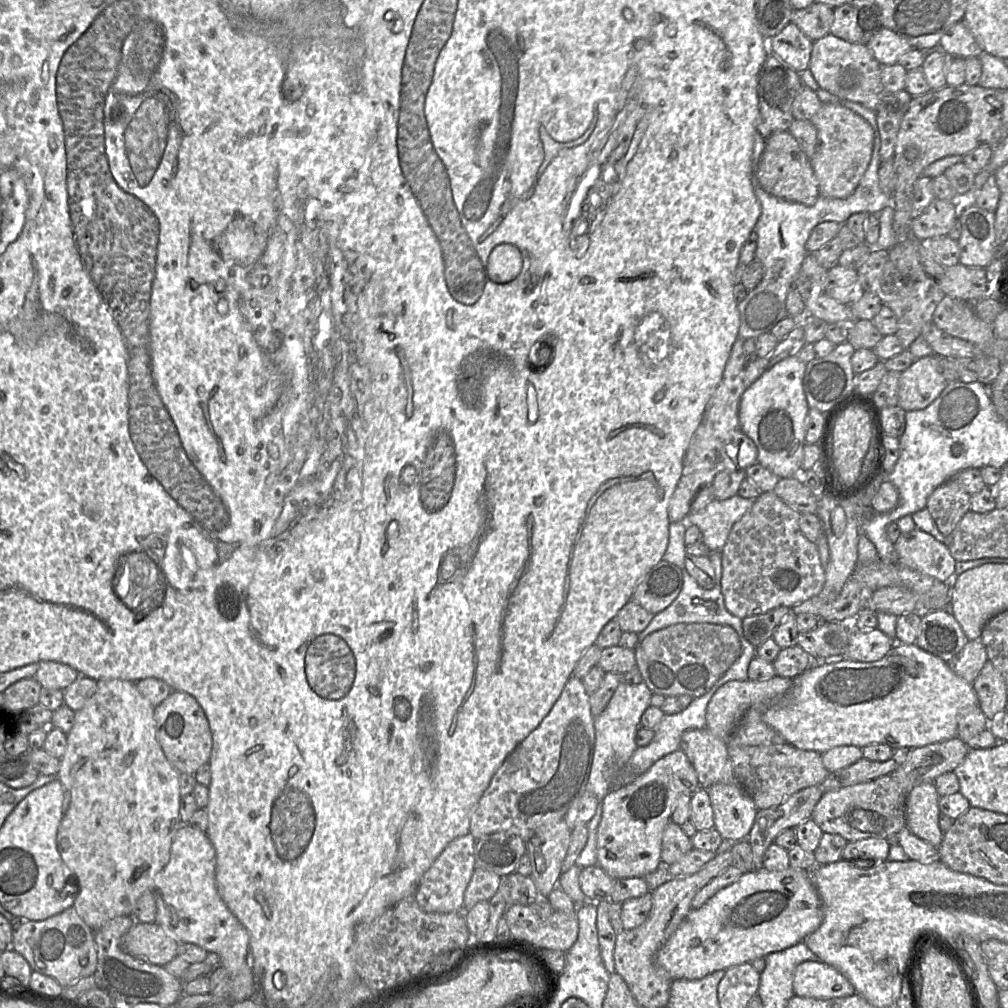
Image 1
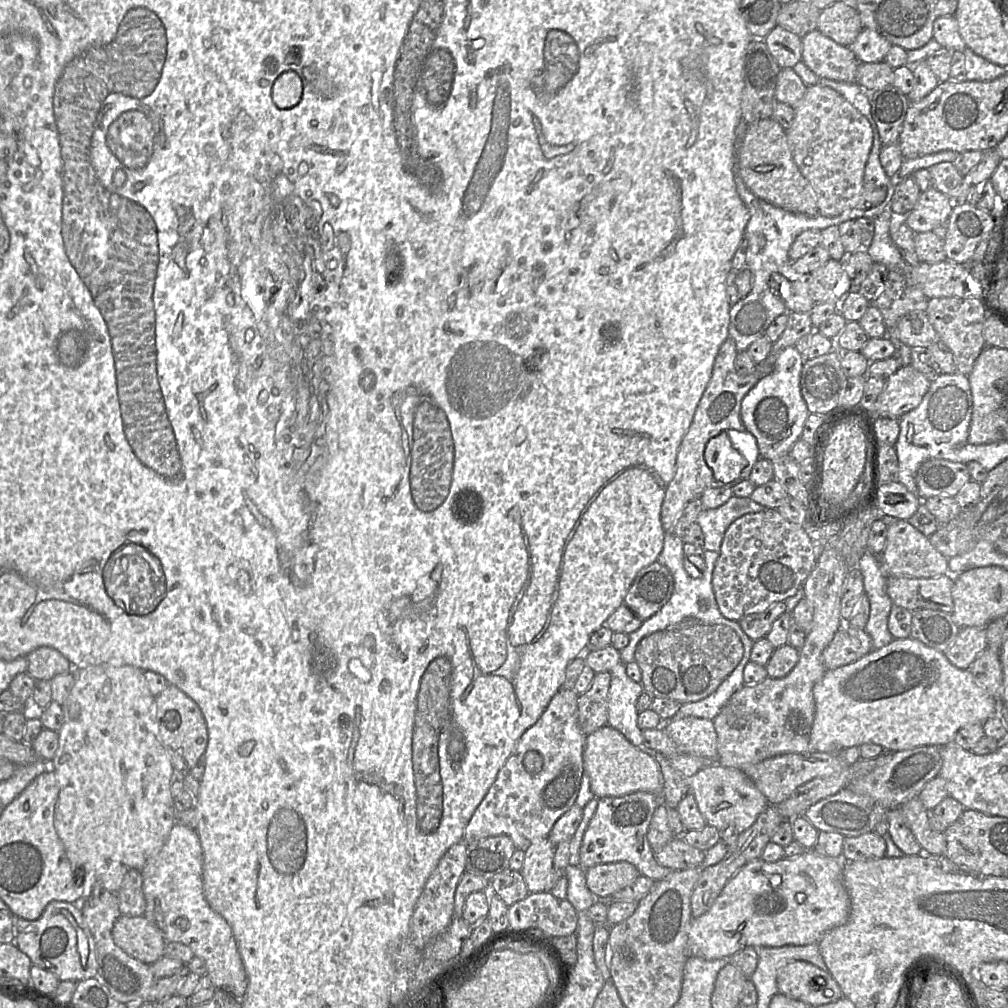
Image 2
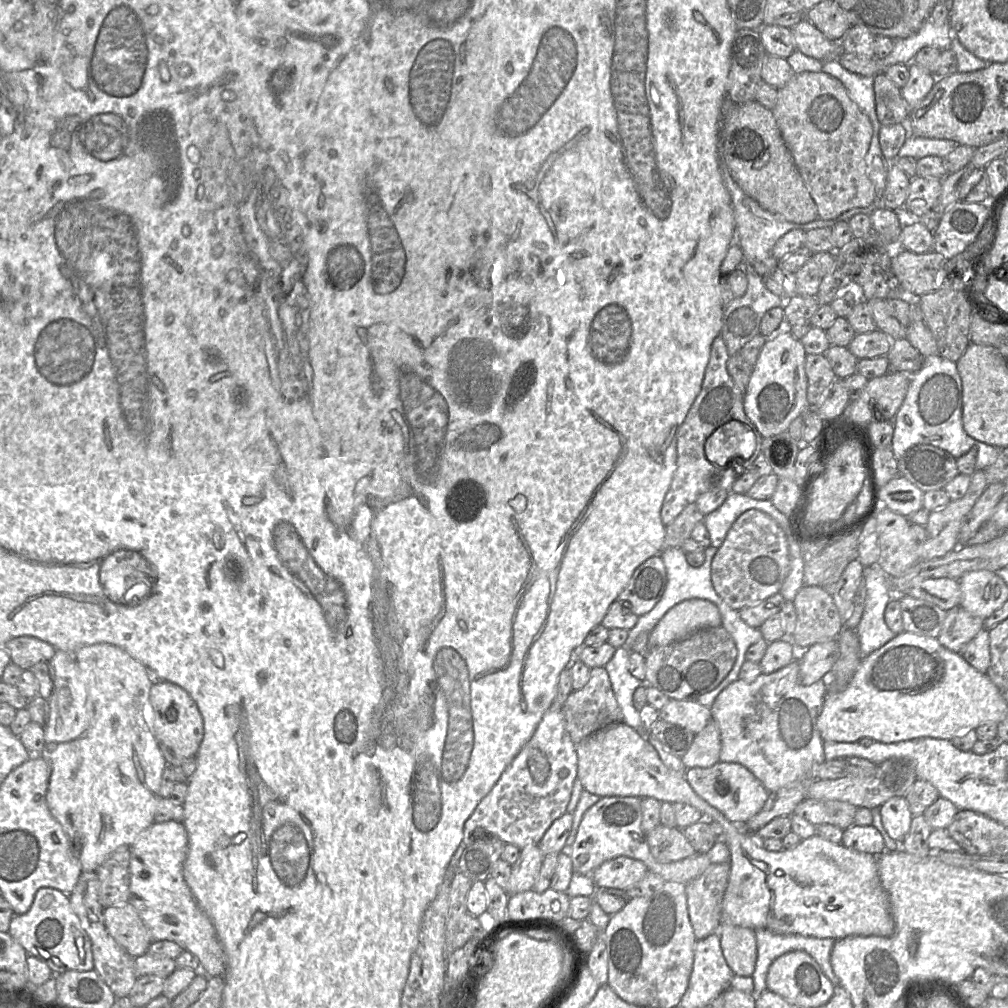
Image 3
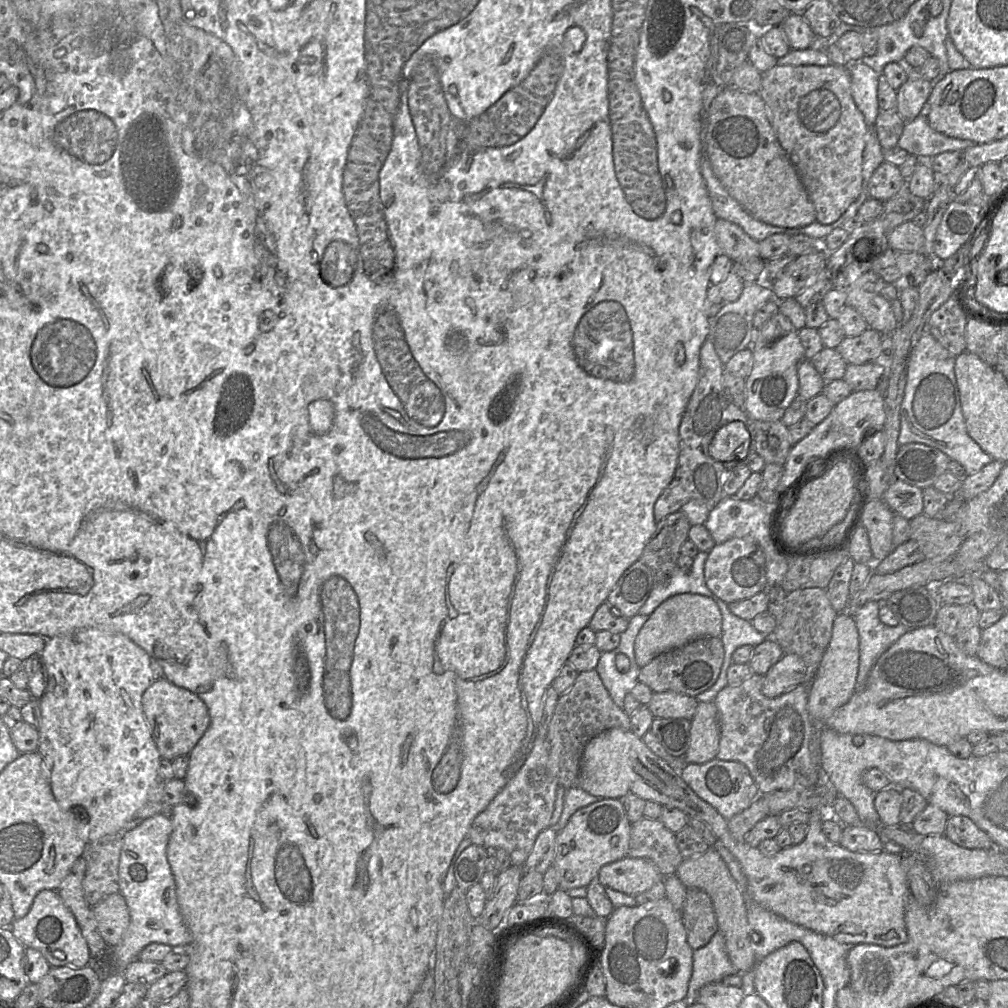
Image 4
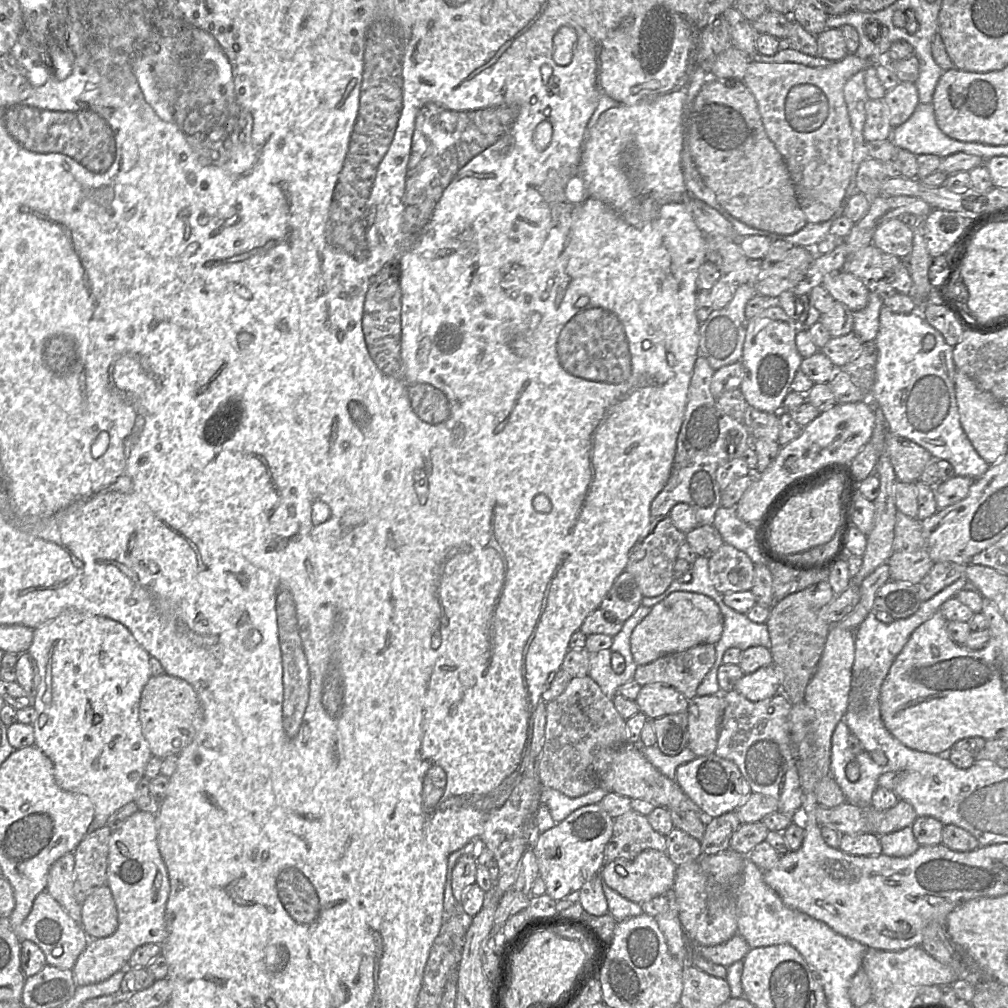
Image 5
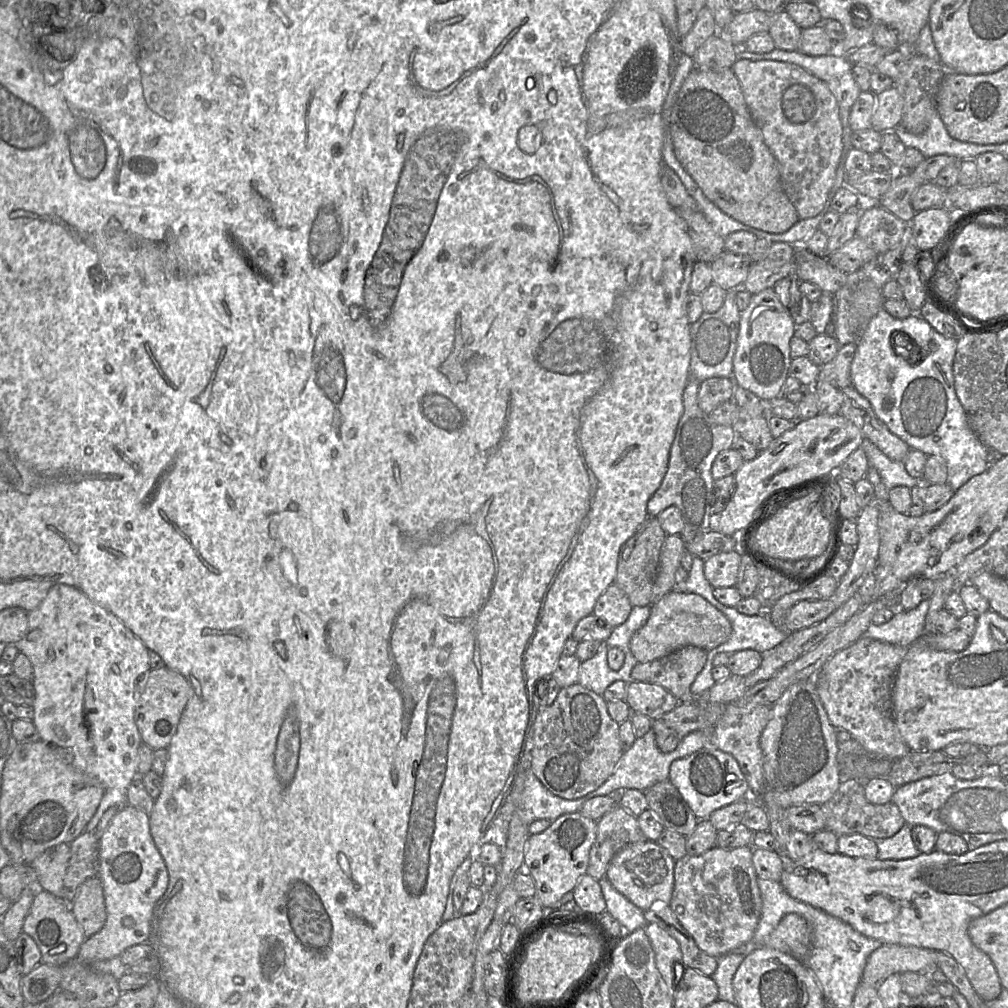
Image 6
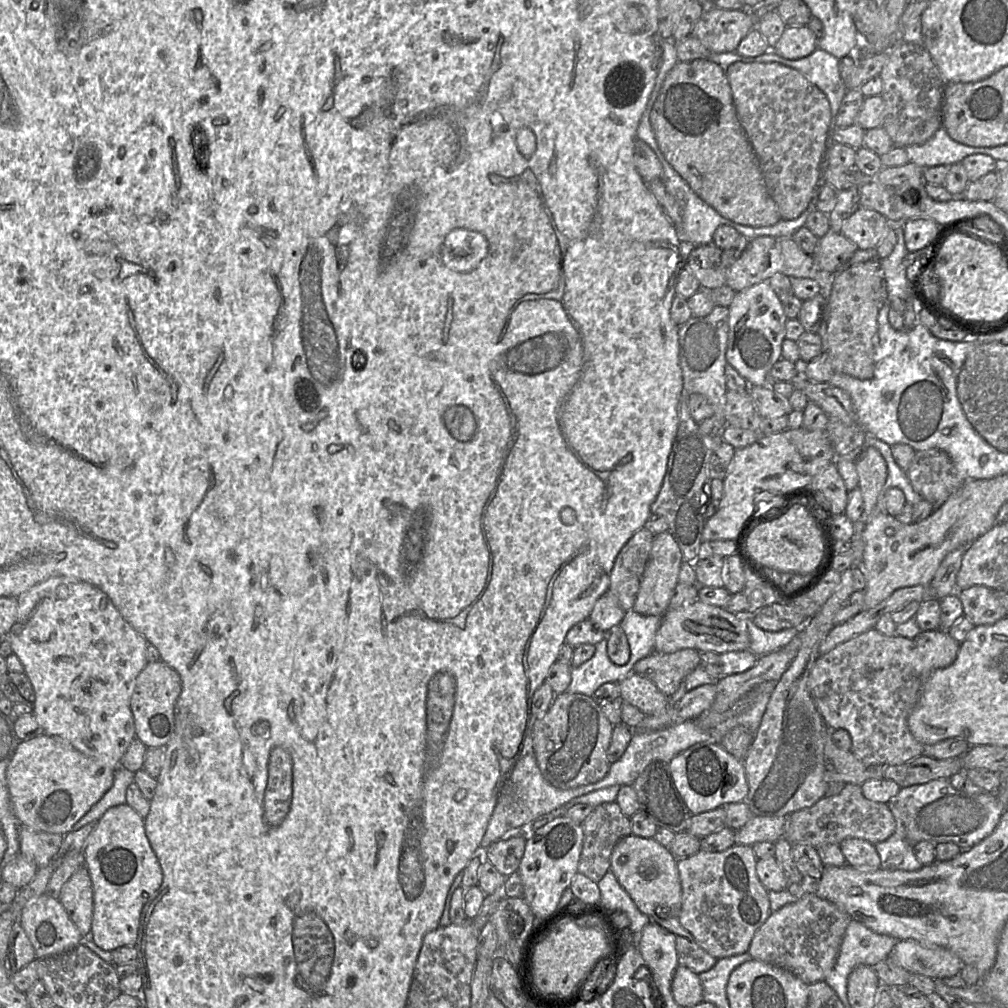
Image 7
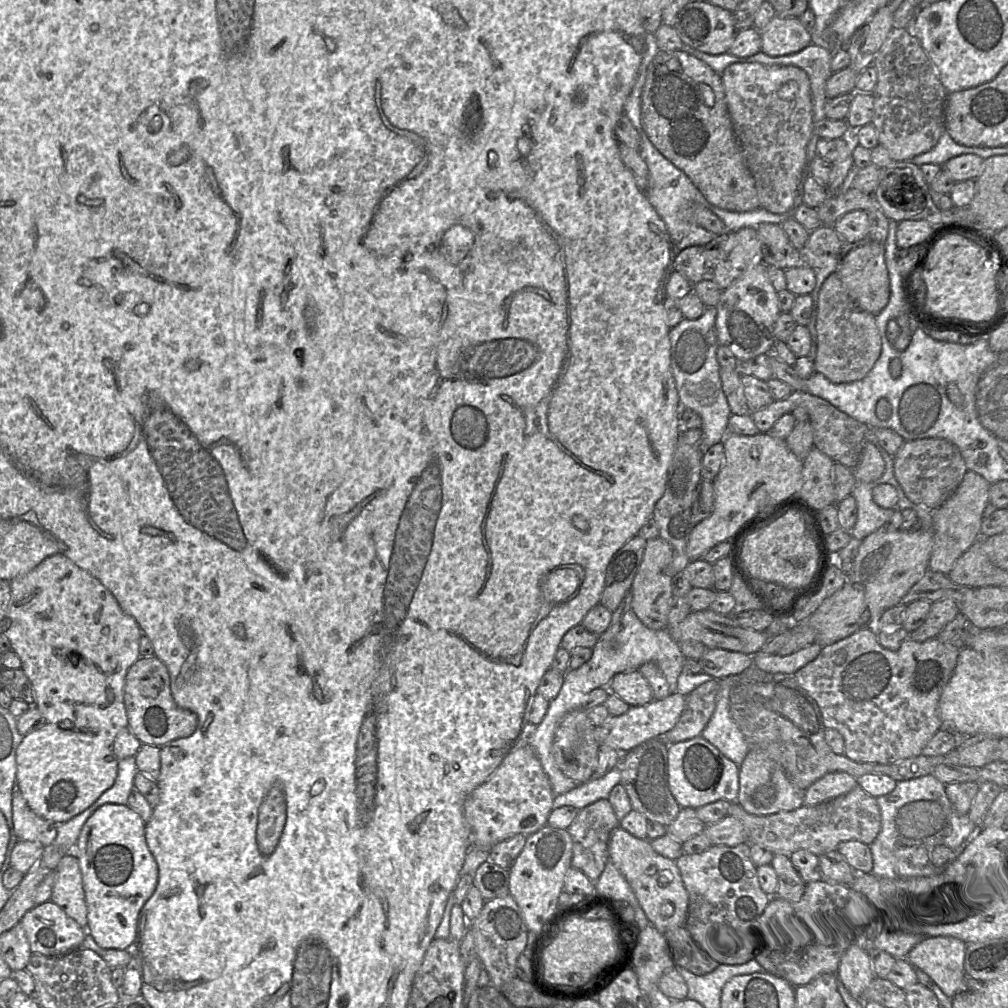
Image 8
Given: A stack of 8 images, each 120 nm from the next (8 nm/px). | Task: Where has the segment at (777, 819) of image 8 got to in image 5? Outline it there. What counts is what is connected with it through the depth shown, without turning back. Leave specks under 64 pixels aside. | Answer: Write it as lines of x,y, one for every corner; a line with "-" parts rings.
902,799
887,810
876,810
872,805
861,809
869,827
868,833
877,836
911,826
918,817
912,805

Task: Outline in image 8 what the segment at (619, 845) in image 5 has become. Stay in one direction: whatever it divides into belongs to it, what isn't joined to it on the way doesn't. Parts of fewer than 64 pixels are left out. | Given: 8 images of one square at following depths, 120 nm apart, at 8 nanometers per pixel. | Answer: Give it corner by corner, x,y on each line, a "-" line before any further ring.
600,799
581,809
573,822
566,829
572,840
571,866
583,872
595,882
603,872
608,857
608,841
613,829
620,825
608,799

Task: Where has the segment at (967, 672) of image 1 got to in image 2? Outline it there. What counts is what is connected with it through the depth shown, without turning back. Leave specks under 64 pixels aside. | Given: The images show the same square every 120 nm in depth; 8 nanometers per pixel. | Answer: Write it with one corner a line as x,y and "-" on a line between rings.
962,627
955,641
944,654
952,665
967,670
986,648
985,627

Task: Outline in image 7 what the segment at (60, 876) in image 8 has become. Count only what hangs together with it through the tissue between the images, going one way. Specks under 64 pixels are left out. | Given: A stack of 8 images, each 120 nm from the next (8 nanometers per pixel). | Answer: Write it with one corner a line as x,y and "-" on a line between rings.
81,867
70,877
70,879
63,886
58,899
65,907
70,919
79,929
81,935
83,937
89,935
92,928
94,895
92,880
86,867

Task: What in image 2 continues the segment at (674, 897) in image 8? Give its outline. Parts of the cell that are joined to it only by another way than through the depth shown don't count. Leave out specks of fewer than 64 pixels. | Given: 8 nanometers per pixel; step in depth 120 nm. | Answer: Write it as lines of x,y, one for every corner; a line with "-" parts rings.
625,861
599,864
585,870
586,885
598,897
612,895
639,875
637,868

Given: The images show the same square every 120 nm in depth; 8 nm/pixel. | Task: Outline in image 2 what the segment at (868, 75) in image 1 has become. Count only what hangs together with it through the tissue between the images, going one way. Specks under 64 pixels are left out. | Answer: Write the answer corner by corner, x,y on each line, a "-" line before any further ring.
818,29
802,40
802,61
818,77
856,83
858,59
848,46
836,43

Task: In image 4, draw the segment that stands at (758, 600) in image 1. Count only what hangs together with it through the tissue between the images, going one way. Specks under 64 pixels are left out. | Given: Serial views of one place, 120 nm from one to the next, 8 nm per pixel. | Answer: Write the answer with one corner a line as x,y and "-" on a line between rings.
734,537
716,544
705,562
704,577
708,588
727,604
748,599
767,585
764,553
751,537

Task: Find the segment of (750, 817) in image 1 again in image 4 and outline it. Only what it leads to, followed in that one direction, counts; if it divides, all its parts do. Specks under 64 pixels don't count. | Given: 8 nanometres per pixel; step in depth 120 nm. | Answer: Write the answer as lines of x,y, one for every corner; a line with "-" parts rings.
714,759
703,763
686,764
681,771
682,780
705,802
714,807
727,821
747,809
762,795
748,769
735,761

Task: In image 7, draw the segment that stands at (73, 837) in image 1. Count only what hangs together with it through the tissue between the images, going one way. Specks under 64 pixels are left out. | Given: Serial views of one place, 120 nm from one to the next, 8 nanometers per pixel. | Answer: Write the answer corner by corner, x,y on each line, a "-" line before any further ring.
69,576
50,577
16,597
18,603
17,620
7,633
7,640
11,643
15,653
25,668
25,674
32,683
35,702
33,714
42,726
44,733
53,737
60,737
85,755
92,757
112,769
121,766
121,760
131,742
136,738
134,718
130,707
130,700
135,689
136,678
147,664
147,640
133,626
124,619
111,599
100,588

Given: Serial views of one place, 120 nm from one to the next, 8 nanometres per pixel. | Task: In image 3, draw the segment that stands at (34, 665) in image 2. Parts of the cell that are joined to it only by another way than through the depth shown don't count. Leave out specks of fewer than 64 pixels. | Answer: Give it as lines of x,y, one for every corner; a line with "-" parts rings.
33,636
13,638
2,647
8,651
11,662
23,670
39,662
48,662
56,653
51,644

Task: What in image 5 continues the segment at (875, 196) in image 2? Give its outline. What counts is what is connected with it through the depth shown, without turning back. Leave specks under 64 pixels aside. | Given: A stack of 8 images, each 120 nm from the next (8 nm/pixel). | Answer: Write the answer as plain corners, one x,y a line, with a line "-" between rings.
848,53
840,61
819,68
797,63
762,63
755,60
748,64
743,83
757,102
769,139
787,165
798,203
808,222
827,221
840,207
844,207
852,173
854,138
843,90
854,74
871,66
870,60
862,59
854,53

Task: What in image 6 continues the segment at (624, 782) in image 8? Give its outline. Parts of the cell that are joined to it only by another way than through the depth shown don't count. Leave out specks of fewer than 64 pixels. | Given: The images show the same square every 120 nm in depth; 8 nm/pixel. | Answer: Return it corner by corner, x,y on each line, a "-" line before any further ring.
669,779
657,782
643,792
648,809
655,813
664,828
685,837
693,833
699,819

